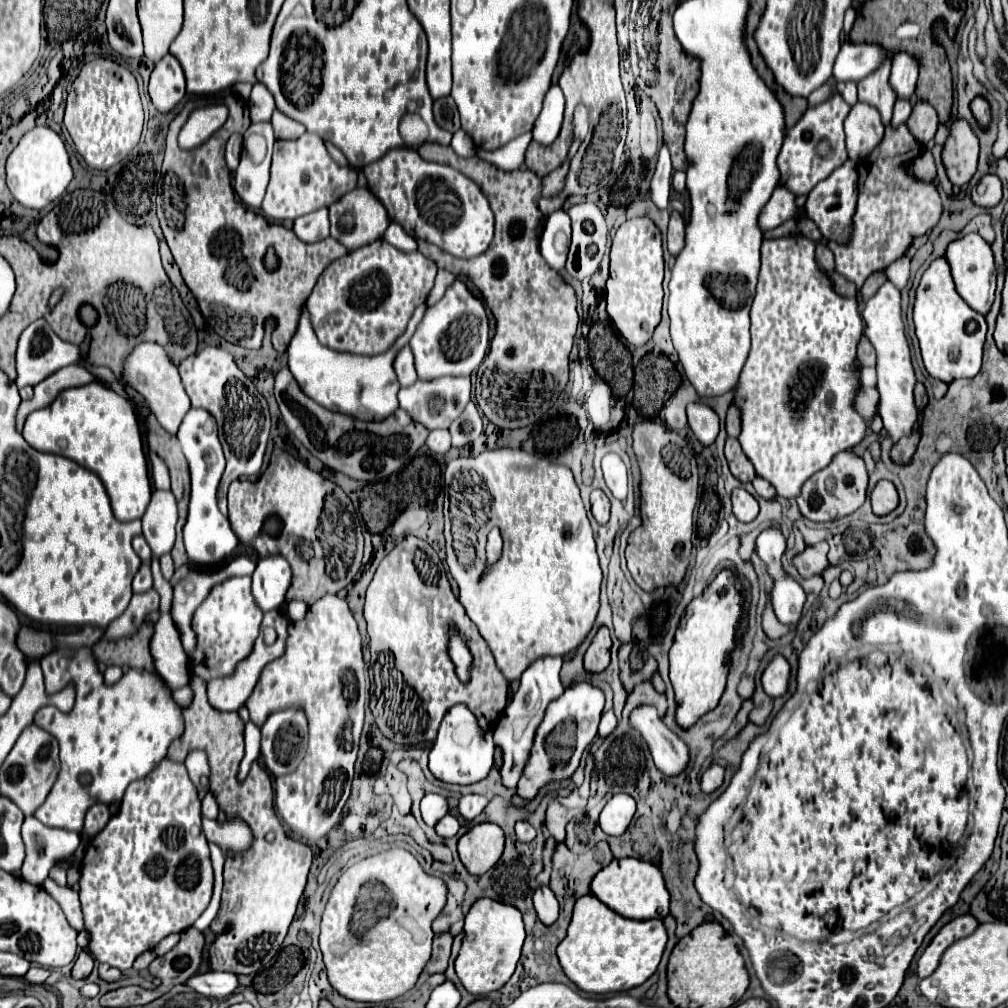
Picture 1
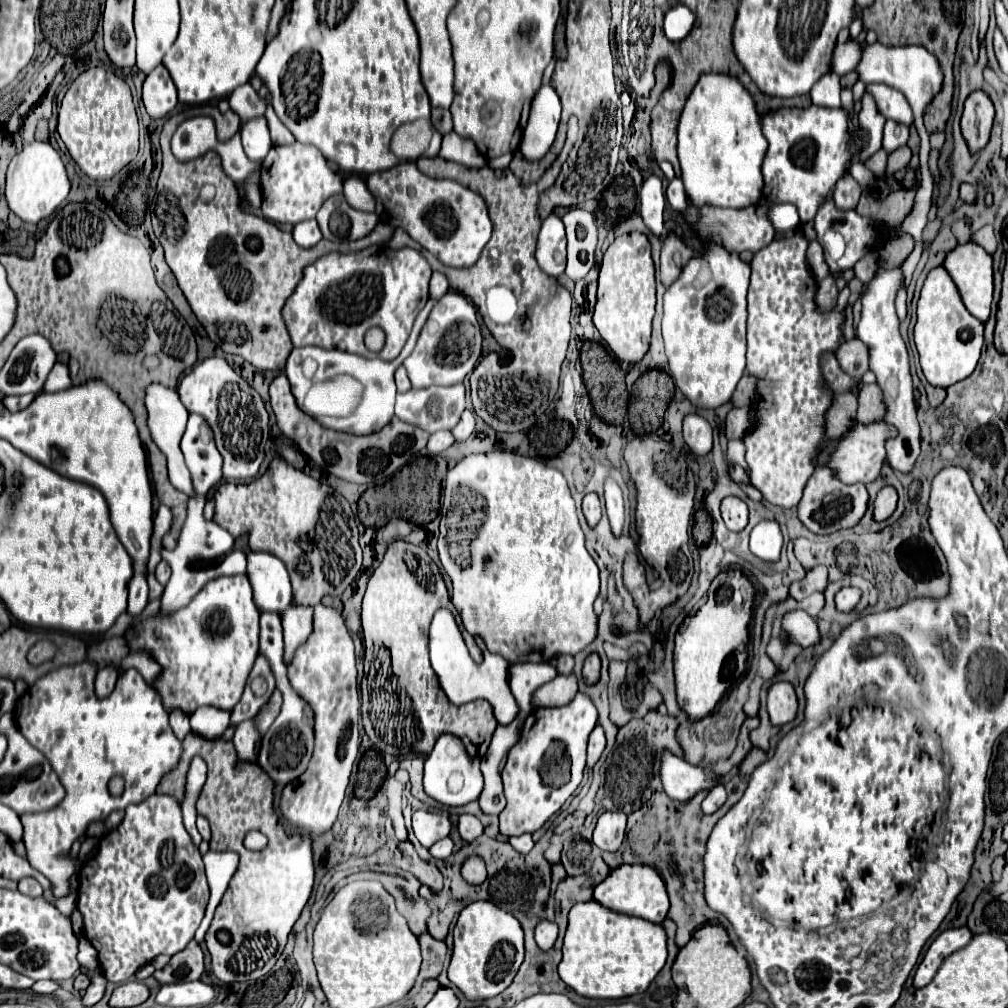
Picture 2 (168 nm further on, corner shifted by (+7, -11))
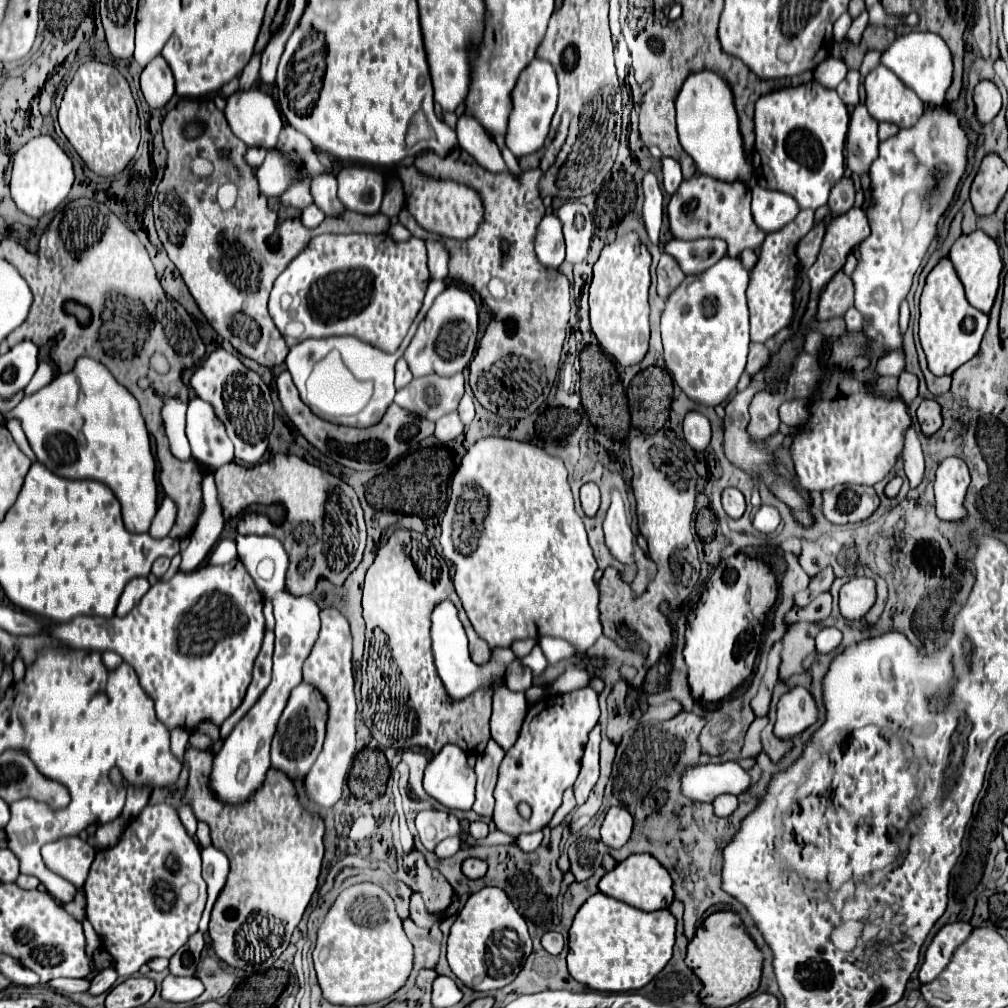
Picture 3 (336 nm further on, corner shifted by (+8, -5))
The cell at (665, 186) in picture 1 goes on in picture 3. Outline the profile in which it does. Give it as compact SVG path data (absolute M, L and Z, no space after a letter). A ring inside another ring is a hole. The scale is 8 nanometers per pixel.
M646 173L644 181L644 223L646 223L646 231L652 243L658 245L658 233L662 227L662 215L664 215L664 203L662 203L662 191L658 187L656 175L654 173Z

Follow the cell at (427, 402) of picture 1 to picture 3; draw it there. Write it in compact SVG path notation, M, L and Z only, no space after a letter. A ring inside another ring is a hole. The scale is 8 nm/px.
M456 373L452 377L424 375L412 379L404 389L400 389L394 397L394 403L408 409L410 413L436 421L442 415L456 411L462 395L464 395L462 373Z

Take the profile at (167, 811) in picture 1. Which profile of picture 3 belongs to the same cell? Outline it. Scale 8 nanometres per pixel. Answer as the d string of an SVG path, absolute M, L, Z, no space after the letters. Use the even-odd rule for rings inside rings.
M146 805L126 827L114 849L96 853L84 891L88 921L100 935L104 949L114 957L118 975L130 977L154 957L170 959L198 931L198 921L206 905L206 883L200 875L200 849L186 833L172 805Z

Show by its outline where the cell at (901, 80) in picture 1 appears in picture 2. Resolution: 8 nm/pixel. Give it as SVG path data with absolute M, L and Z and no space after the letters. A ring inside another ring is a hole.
M883 83L867 85L867 91L875 97L877 109L885 115L885 119L893 119L897 123L913 125L911 107L909 107L909 103L901 91L893 89L889 85L883 85Z

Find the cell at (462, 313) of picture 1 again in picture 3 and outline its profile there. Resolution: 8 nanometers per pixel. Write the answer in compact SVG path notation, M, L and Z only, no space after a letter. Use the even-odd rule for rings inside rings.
M448 285L436 299L424 321L418 325L414 339L404 351L404 359L414 377L422 375L454 375L470 363L478 337L478 307L472 295L456 285Z

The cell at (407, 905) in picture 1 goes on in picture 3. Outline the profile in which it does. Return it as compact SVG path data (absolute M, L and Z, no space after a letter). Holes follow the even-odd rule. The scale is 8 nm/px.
M358 883L344 889L330 907L318 929L312 959L326 1001L334 1005L370 1005L392 997L406 983L412 971L414 949L402 929L392 897L380 885Z

